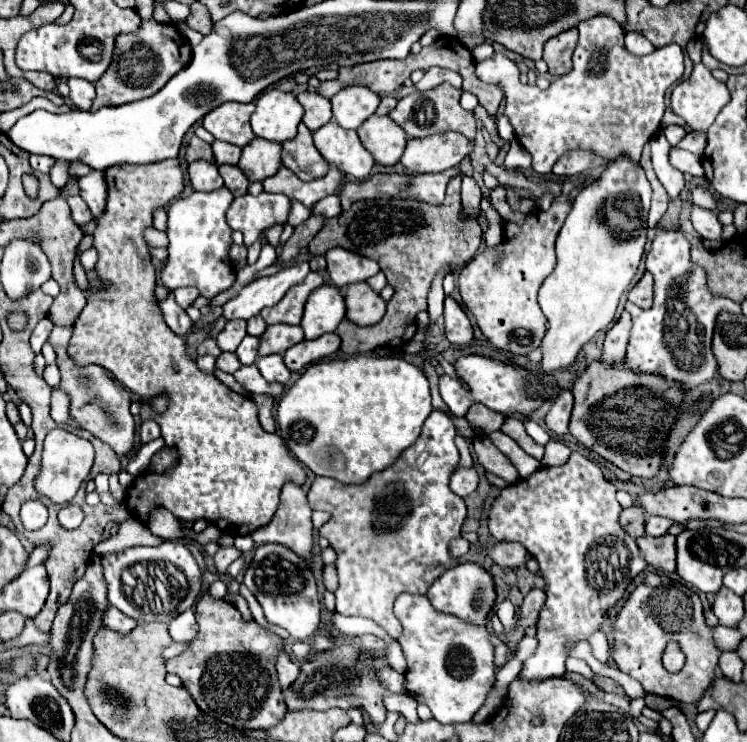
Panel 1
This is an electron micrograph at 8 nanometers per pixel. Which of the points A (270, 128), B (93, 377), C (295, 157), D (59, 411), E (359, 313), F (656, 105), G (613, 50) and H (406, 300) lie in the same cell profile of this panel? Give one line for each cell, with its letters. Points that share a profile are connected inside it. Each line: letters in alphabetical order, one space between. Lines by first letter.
A
B
C
D
E
F G
H

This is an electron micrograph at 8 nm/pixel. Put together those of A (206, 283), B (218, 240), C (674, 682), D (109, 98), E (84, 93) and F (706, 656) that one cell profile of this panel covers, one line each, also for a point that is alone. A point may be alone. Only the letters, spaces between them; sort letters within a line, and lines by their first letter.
A B
C F
D
E

